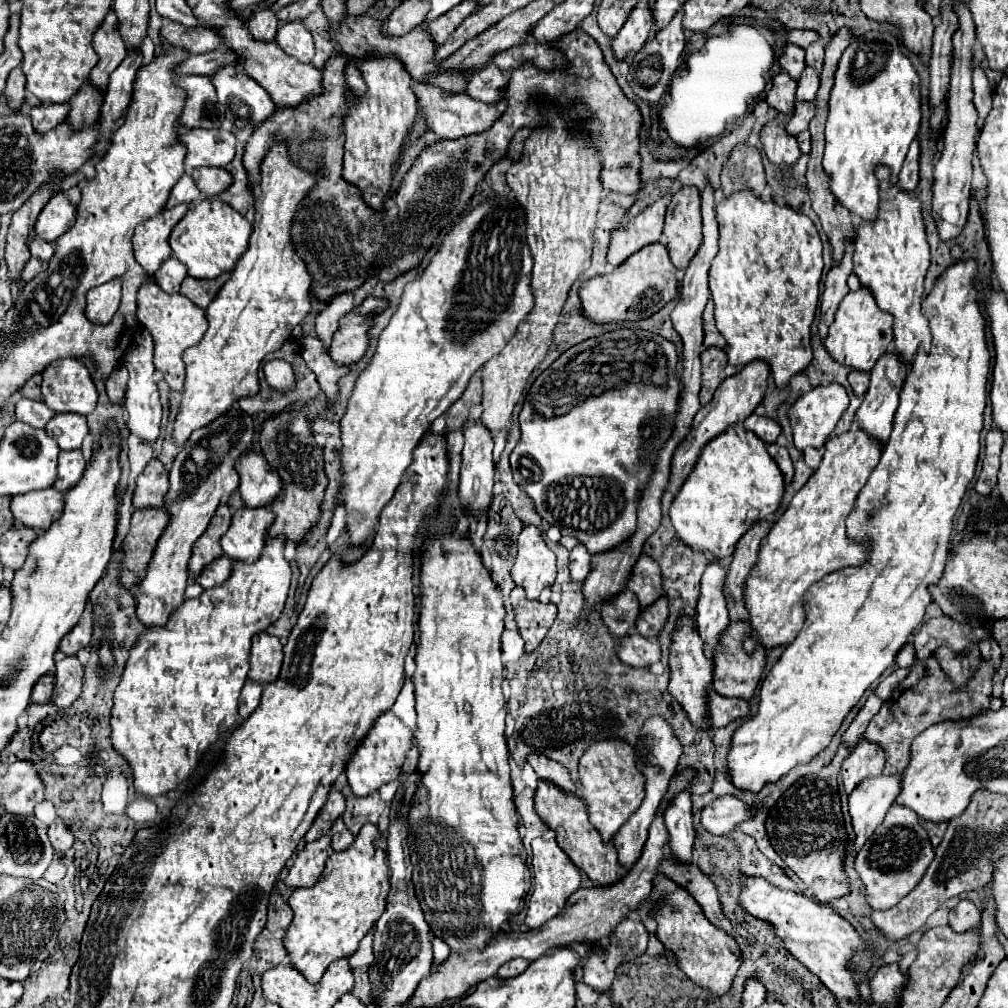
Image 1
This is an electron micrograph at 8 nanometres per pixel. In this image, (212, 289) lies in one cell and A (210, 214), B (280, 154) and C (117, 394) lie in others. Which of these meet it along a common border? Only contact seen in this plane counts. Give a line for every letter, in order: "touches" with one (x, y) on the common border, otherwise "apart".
A: touches (207, 278)
B: touches (219, 290)
C: apart

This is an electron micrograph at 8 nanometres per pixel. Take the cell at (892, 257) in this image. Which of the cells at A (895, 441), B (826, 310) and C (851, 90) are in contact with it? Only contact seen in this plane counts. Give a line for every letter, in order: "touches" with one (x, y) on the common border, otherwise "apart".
A: touches (929, 331)
B: touches (852, 257)
C: touches (878, 201)

